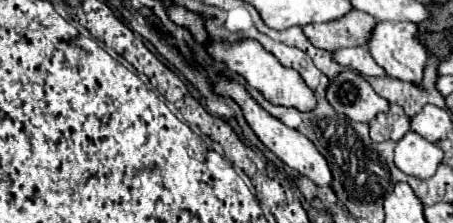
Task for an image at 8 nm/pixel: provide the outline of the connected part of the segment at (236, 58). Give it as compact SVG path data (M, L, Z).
M242 39L232 45L222 45L222 43L212 43L208 45L208 53L212 55L214 61L224 61L232 73L242 75L250 87L262 91L262 95L276 105L286 105L286 107L296 107L300 111L310 111L316 105L314 93L308 89L308 85L302 81L298 71L282 67L274 55L270 55L258 41L254 39Z

